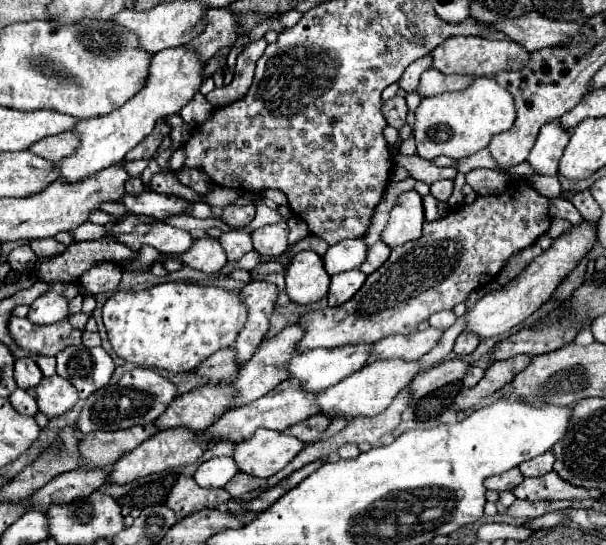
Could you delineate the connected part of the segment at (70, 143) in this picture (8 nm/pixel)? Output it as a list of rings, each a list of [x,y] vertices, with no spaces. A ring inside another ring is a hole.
[[[67,131],[67,133],[51,135],[51,137],[45,137],[37,143],[33,143],[29,147],[29,151],[47,159],[47,161],[59,161],[59,159],[71,155],[75,147],[77,147],[77,137]]]

